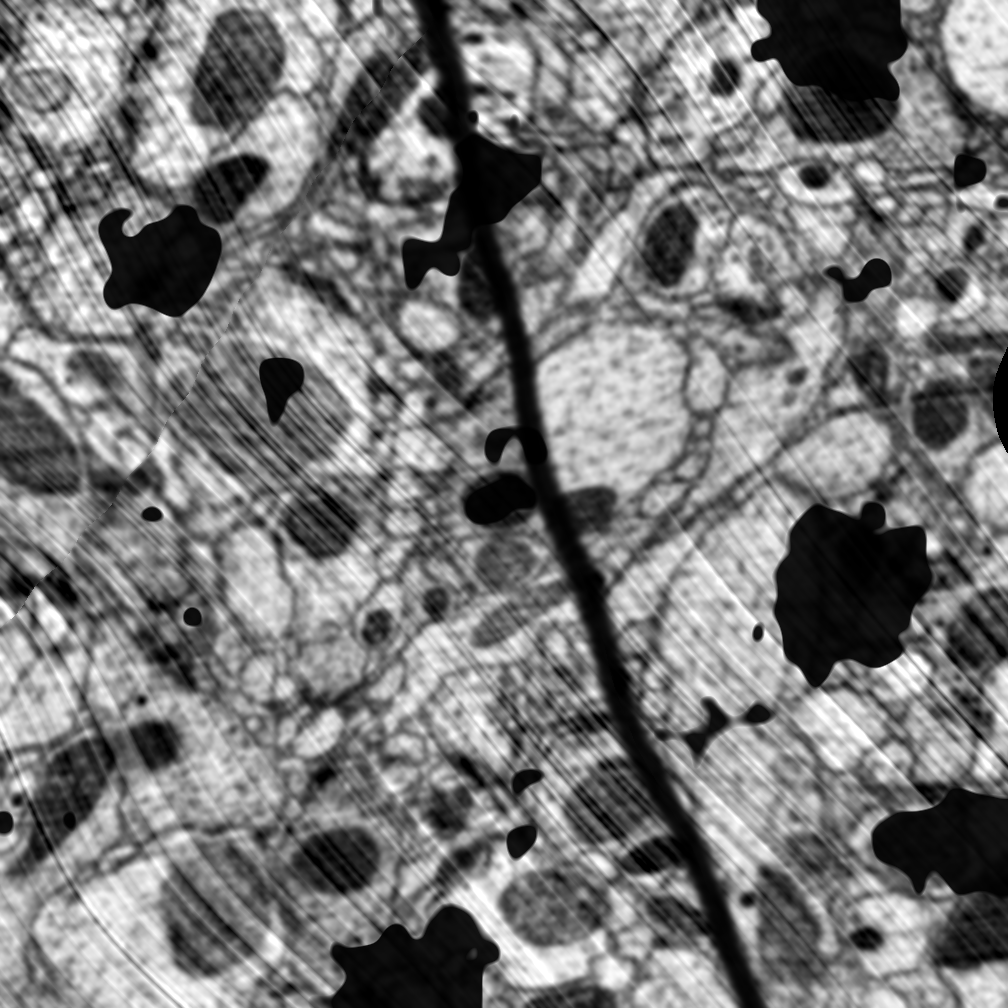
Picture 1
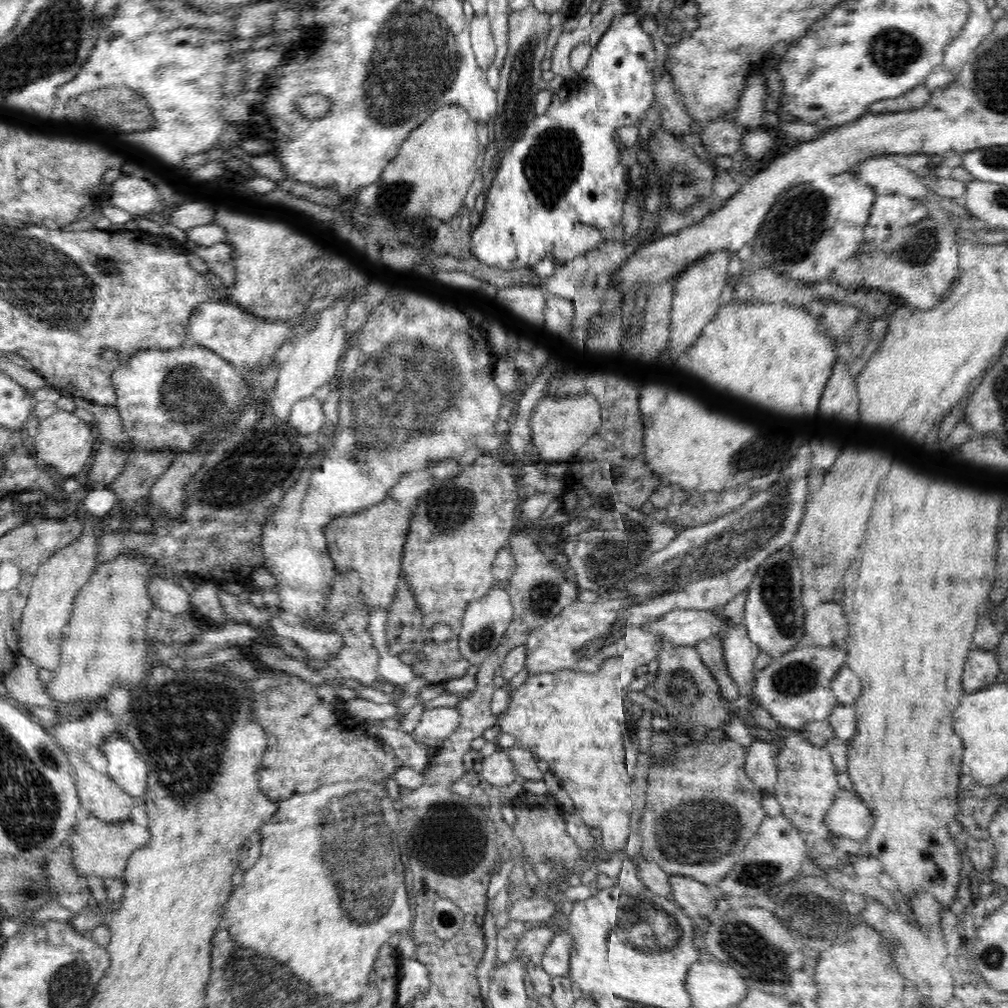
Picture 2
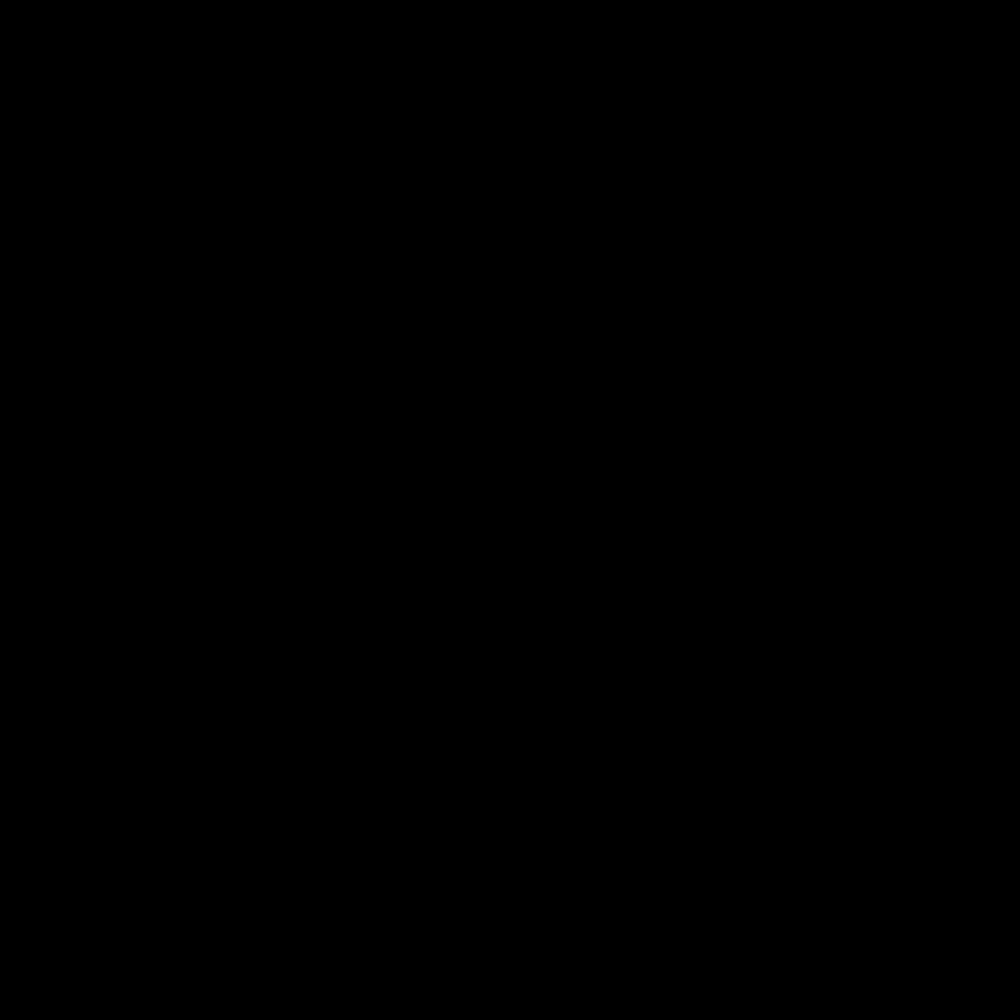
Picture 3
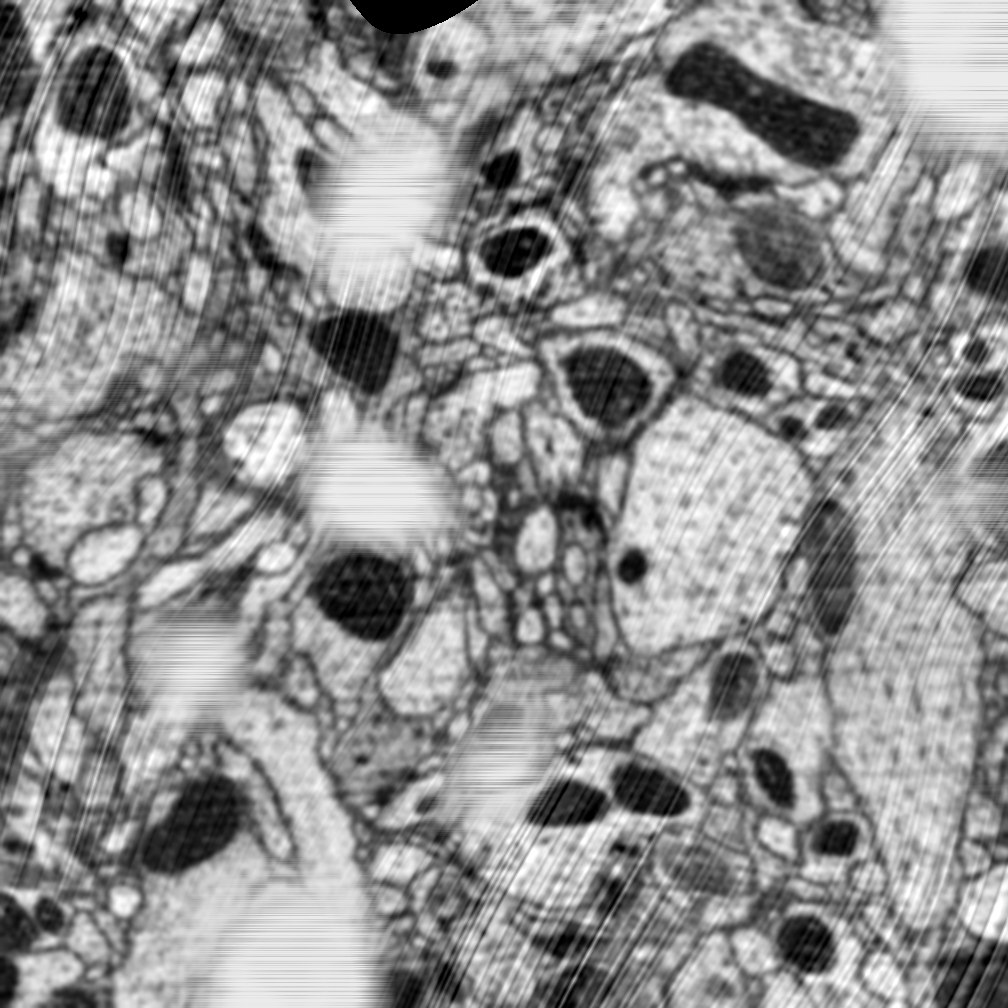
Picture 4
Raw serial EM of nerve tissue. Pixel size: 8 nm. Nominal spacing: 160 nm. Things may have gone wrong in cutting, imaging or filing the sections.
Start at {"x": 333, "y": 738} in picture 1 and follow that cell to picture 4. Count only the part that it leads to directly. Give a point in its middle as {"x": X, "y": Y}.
{"x": 401, "y": 864}

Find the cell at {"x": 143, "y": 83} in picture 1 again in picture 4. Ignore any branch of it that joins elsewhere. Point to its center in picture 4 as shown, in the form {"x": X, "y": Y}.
{"x": 313, "y": 193}

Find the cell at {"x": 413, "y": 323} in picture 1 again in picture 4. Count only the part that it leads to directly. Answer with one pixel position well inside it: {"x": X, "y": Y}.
{"x": 507, "y": 434}

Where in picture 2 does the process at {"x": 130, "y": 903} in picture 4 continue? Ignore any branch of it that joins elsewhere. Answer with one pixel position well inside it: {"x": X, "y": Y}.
{"x": 126, "y": 767}

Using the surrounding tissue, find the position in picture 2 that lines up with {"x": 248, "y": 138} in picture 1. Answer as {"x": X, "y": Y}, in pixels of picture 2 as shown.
{"x": 417, "y": 153}

